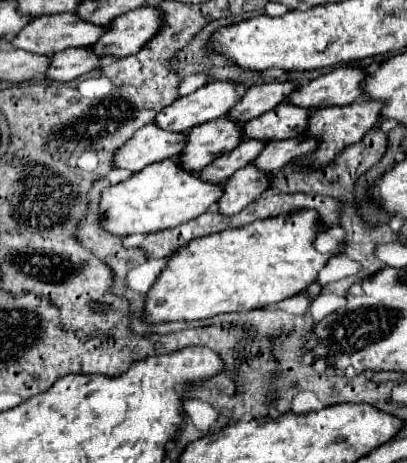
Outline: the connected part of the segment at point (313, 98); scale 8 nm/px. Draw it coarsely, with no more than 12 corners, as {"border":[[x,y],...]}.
{"border":[[335,68],[295,88],[301,108],[345,106],[363,96],[365,70]]}

